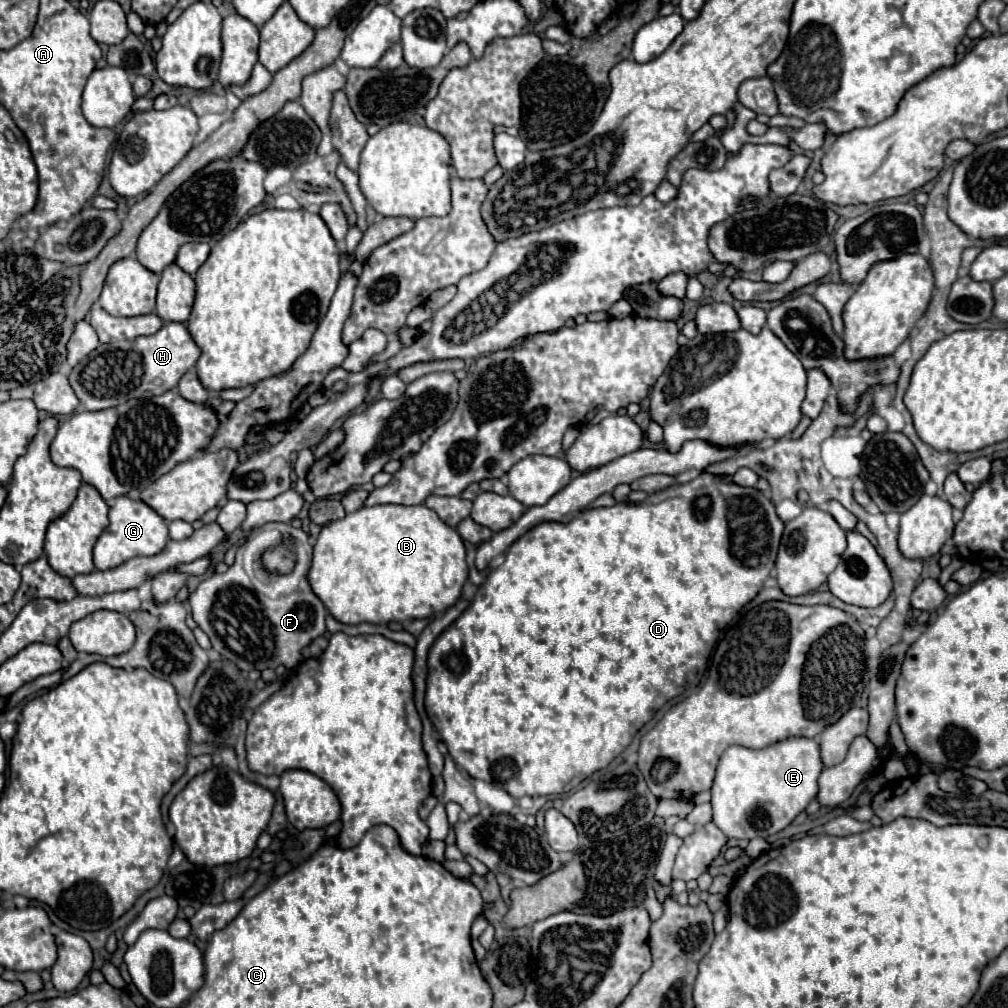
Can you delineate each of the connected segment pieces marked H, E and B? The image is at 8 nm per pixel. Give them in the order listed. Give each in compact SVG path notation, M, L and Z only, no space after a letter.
M167 322L159 332L151 336L139 336L135 340L121 340L115 344L99 344L87 358L83 358L71 370L69 384L79 402L85 406L85 410L91 412L125 404L131 398L151 398L163 394L175 388L177 382L177 390L185 400L207 402L207 390L201 386L193 368L199 356L201 350L193 342L185 324Z
M789 738L777 742L773 746L753 750L745 746L729 746L715 772L715 780L711 786L711 806L713 806L713 822L727 838L751 840L751 838L767 838L783 830L793 822L797 814L801 814L807 804L817 796L817 778L821 774L821 756L817 750L817 742L813 738Z
M425 504L419 506L363 506L343 520L323 526L313 546L313 566L309 584L327 606L329 614L343 624L387 624L407 622L413 618L433 618L453 606L463 590L469 568L465 562L465 546L455 528L437 518Z

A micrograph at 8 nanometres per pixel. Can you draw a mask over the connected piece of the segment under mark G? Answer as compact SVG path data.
M117 496L117 498L113 498L111 508L109 508L109 526L99 536L95 550L93 550L95 568L97 570L111 570L113 566L121 566L121 562L127 562L129 558L159 554L167 542L169 542L167 522L153 508L149 508L141 500Z

